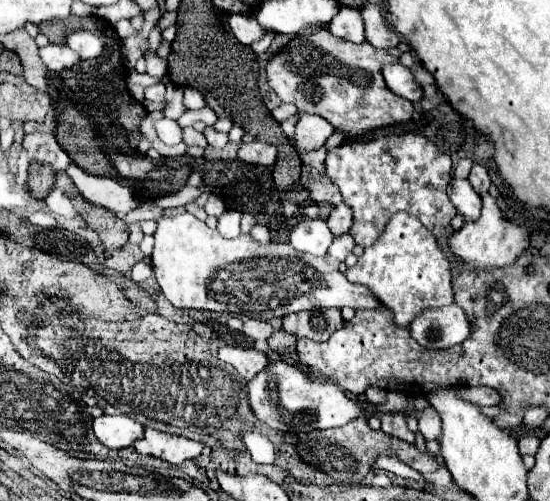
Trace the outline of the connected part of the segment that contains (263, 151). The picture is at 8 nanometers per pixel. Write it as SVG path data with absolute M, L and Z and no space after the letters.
M265 141L243 143L239 149L239 159L245 163L253 163L253 165L273 165L275 155L277 155L275 145L269 145Z

